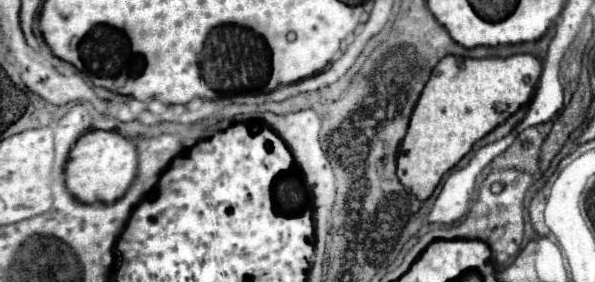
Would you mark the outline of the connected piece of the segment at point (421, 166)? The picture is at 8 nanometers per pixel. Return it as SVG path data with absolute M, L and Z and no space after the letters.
M534 55L512 57L444 57L432 71L408 123L398 153L398 179L420 201L428 199L442 175L450 171L476 141L488 135L504 119L504 111L516 111L528 103L540 79L540 61Z

